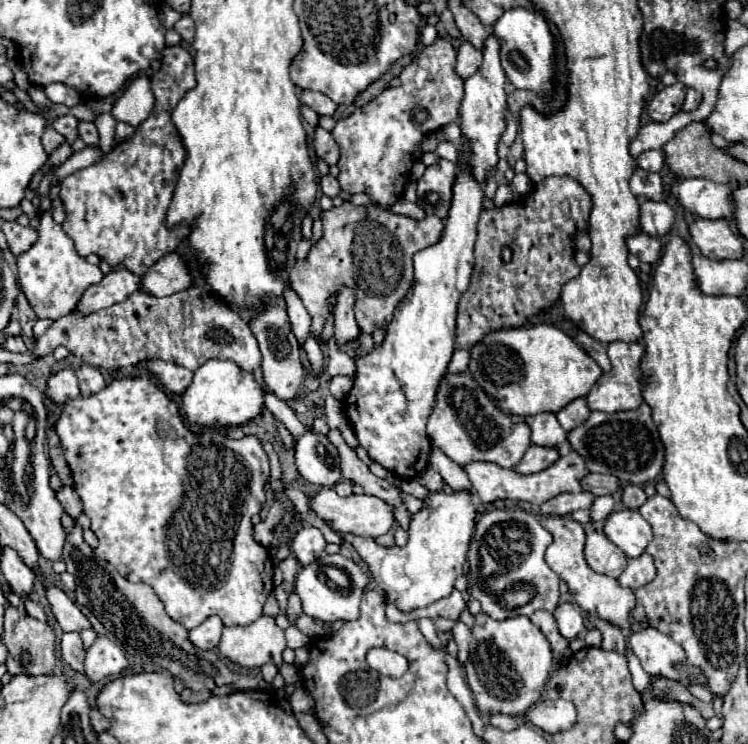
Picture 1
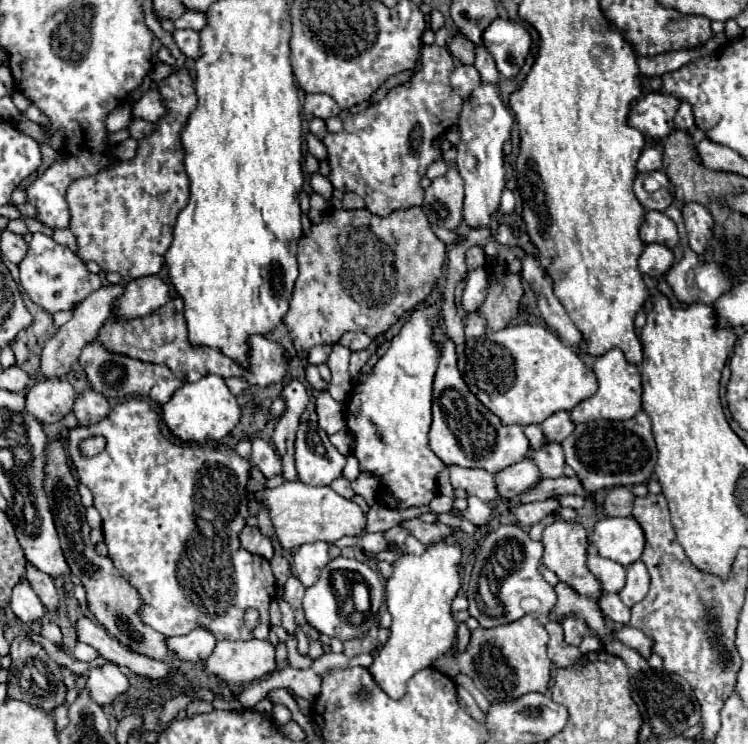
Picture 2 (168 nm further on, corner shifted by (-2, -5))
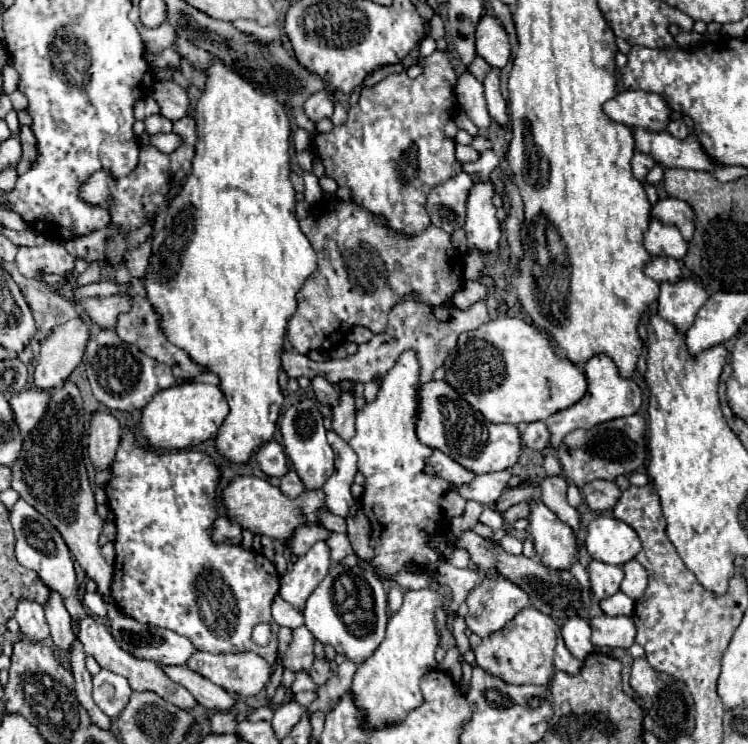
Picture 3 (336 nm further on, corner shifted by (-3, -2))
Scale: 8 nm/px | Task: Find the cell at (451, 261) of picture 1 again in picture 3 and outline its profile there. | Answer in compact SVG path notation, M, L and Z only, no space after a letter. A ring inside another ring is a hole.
M407 350L383 376L377 398L357 412L357 434L349 440L349 446L359 456L357 470L365 476L361 510L371 524L369 544L373 550L373 560L367 564L387 580L393 580L407 566L431 566L439 562L441 554L431 546L431 538L445 532L447 526L439 500L453 486L423 472L433 450L421 444L415 434L417 390L419 362L415 352Z

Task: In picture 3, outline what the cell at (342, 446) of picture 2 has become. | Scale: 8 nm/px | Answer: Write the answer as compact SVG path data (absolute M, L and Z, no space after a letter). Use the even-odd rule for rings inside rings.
M341 392L339 404L333 408L333 430L343 438L351 440L355 436L356 409L353 392Z

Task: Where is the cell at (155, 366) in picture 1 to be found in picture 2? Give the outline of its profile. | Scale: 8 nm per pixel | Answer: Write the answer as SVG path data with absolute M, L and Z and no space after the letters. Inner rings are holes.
M94 341L84 347L78 361L80 361L80 365L84 365L84 371L90 379L90 385L110 401L122 401L128 395L140 395L140 397L150 397L152 401L164 405L184 385L184 381L176 379L172 375L172 371L164 365L144 363L144 361L130 359L124 355L108 353L100 343L94 343Z

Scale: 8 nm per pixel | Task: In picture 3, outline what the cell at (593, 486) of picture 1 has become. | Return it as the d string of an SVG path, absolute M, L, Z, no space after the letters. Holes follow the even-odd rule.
M529 486L529 488L509 488L505 490L497 502L495 502L495 510L497 512L505 512L507 508L511 508L517 502L525 502L525 500L539 500L541 492L539 486Z

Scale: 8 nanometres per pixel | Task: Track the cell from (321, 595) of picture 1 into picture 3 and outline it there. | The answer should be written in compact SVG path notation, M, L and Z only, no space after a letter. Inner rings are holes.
M355 564L353 568L337 566L337 568L329 570L325 580L307 598L307 606L303 610L303 616L305 616L305 626L315 636L315 640L319 640L321 644L333 646L337 654L343 654L347 660L361 664L363 660L367 660L377 650L377 646L385 638L385 624L389 620L389 616L387 616L387 592L383 588L381 578L369 566L365 566L365 564Z

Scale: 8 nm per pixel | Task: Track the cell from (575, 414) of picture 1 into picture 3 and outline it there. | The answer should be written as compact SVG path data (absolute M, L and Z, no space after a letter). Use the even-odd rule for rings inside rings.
M531 422L531 424L527 424L525 432L521 434L521 440L527 448L543 450L549 444L549 430L543 422Z

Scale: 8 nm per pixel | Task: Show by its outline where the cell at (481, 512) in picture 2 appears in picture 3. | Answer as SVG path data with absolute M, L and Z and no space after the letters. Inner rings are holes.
M485 508L479 520L481 520L481 524L485 524L485 526L489 526L493 530L503 530L503 526L505 526L503 516L497 510L493 510L493 508Z

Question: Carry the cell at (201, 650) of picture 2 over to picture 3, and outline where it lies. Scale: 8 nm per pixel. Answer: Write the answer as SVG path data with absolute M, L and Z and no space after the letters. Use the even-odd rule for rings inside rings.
M105 604L107 606L107 616L109 616L109 622L111 622L111 634L115 638L115 642L125 650L129 652L133 658L139 658L139 660L153 660L161 666L177 666L177 664L185 664L189 660L189 656L195 650L195 646L191 644L189 638L185 636L179 636L177 632L173 630L167 630L167 628L159 628L159 626L151 626L151 624L141 624L129 616L123 616L113 604Z

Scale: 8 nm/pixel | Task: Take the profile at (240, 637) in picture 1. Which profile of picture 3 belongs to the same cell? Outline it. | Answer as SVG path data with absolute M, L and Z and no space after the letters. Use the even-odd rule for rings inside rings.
M195 652L185 666L213 684L241 694L255 696L259 694L271 676L271 666L257 654L211 654L211 652Z

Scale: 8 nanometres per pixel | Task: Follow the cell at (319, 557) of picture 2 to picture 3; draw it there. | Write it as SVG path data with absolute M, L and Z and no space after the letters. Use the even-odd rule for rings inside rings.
M315 542L311 550L305 556L301 556L287 574L281 576L281 590L279 590L281 598L301 612L313 588L317 588L317 584L327 576L329 566L331 566L331 558L327 544ZM283 580L285 580L285 588L283 588Z

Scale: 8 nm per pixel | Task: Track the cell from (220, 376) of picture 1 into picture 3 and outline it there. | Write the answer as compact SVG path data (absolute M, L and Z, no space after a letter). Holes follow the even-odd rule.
M181 384L157 392L141 410L141 434L151 448L187 450L209 440L229 414L229 404L219 386Z

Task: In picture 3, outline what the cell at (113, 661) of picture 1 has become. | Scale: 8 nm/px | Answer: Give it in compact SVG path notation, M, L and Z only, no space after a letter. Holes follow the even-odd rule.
M101 670L93 676L93 700L109 718L117 718L121 714L129 696L131 686L123 676L109 670Z

